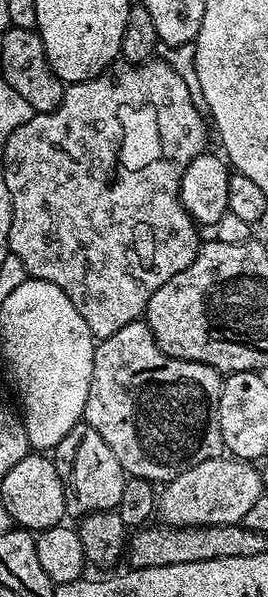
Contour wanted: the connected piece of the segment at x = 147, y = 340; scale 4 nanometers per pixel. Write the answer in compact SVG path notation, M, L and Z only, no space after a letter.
M140 319L121 327L121 331L102 338L96 344L95 354L93 355L93 379L89 383L89 399L83 416L86 424L91 425L93 431L97 431L97 435L101 435L101 439L105 439L109 451L113 451L113 455L117 455L117 463L121 463L124 473L132 477L143 477L146 481L152 483L166 483L173 480L177 475L181 475L181 471L185 471L197 463L205 463L205 459L213 459L224 452L219 416L217 415L219 392L222 386L223 377L218 369L209 367L205 363L186 361L185 359L177 359L176 357L165 355L161 351L161 347L157 347L146 320Z

